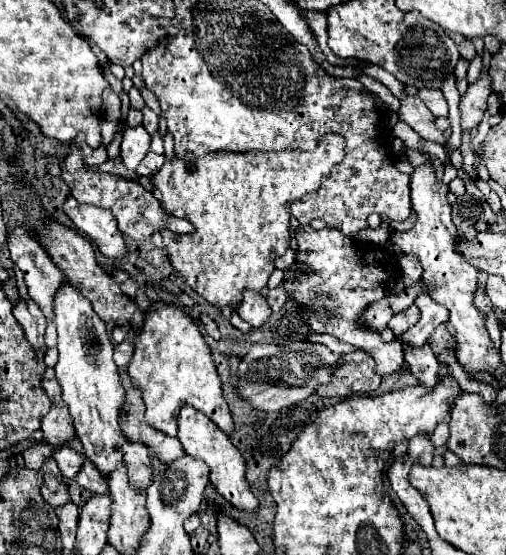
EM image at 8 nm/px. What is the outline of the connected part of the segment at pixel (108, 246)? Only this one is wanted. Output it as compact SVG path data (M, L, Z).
M67 196L63 212L75 222L75 226L109 258L123 258L127 254L123 234L117 228L117 222L111 210L99 206L87 206L75 202L73 196Z

